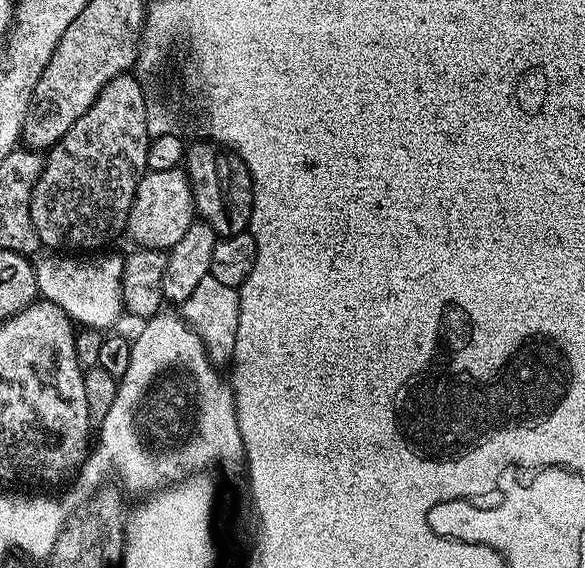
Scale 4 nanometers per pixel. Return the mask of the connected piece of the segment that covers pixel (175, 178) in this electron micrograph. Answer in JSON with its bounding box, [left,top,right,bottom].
[127,167,197,251]

